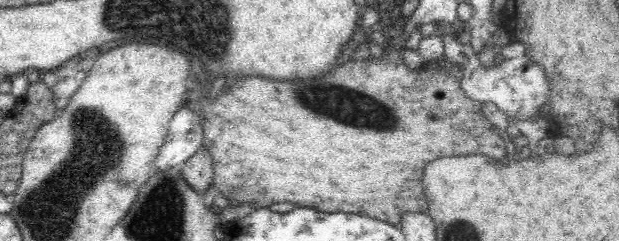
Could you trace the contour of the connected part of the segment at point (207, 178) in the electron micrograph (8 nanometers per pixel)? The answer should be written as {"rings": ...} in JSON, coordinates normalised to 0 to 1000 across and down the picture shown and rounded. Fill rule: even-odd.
{"rings":[[[323,618],[292,693],[294,734],[304,776],[330,809],[344,772],[342,643]]]}

